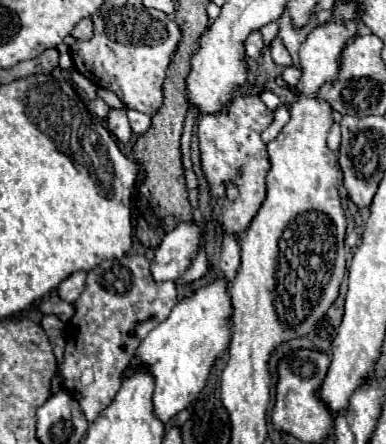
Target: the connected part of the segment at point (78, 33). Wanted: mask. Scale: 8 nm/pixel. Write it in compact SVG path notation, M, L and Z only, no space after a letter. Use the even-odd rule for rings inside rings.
M90 18L80 20L80 22L74 26L72 36L74 36L76 40L90 40L90 36L92 36L92 20L90 20Z

